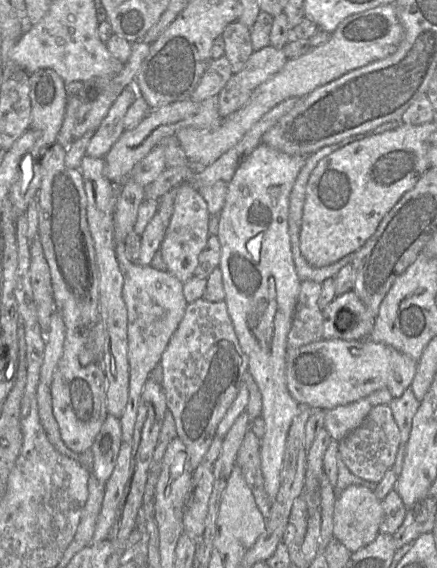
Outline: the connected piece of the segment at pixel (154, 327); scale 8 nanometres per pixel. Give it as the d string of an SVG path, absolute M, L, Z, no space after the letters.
M115 243L115 253L123 277L122 296L127 309L127 358L129 365L128 400L125 410L119 420L122 432L122 442L131 445L143 386L150 377L151 372L159 365L161 356L165 351L171 336L179 326L188 303L183 295L183 283L175 276L167 271L155 270L150 266L140 266L138 263L130 261L125 254L124 243Z

